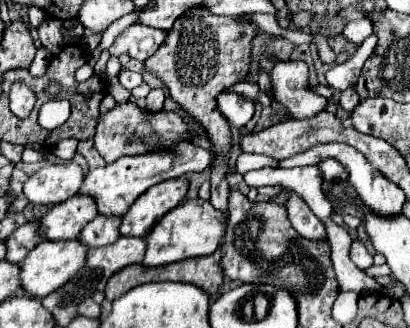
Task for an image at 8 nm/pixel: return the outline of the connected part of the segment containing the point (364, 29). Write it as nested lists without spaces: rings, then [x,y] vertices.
[[[362,16],[358,20],[352,20],[344,26],[344,36],[348,38],[348,42],[352,42],[354,46],[360,46],[368,36],[372,34],[372,22],[368,16]]]

